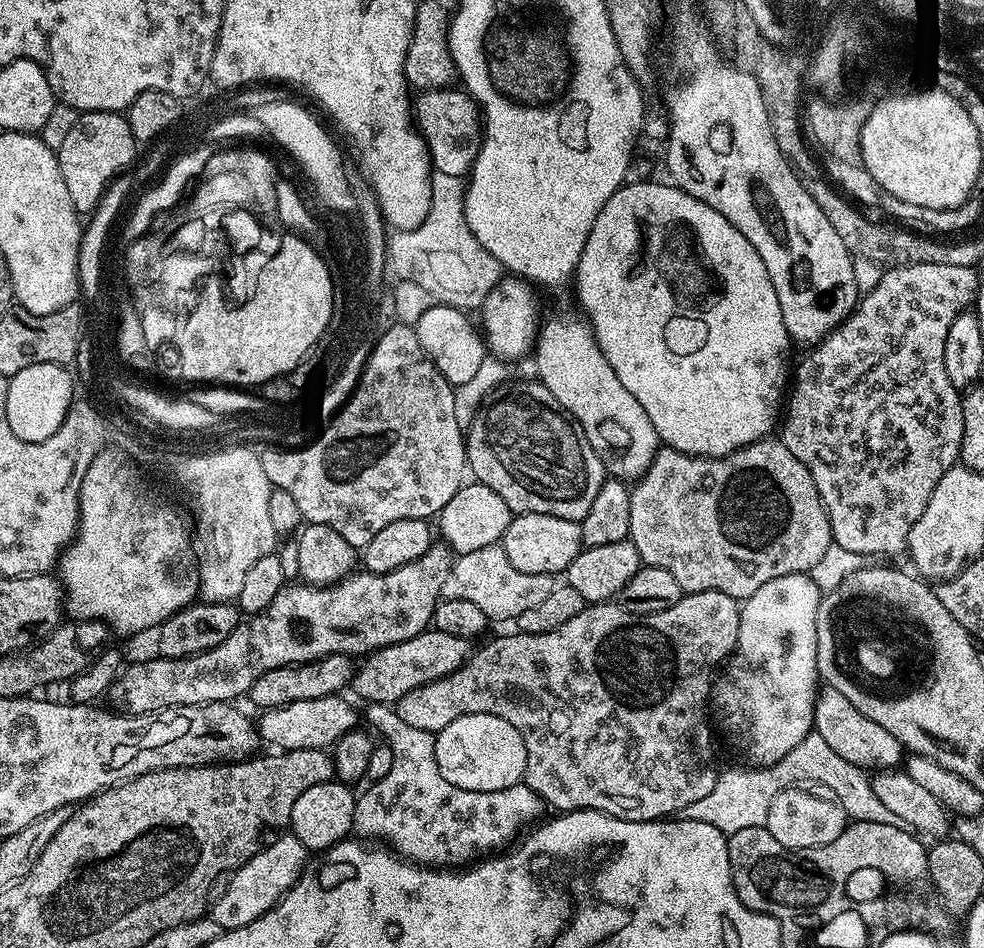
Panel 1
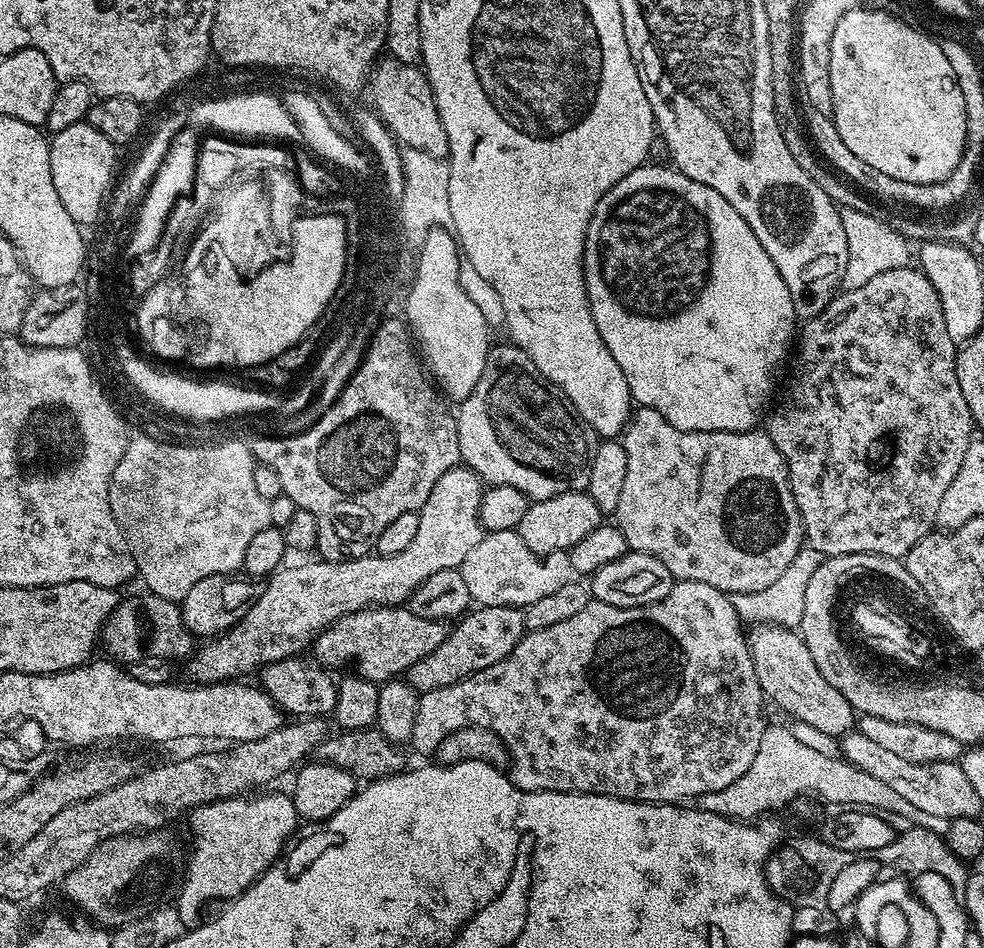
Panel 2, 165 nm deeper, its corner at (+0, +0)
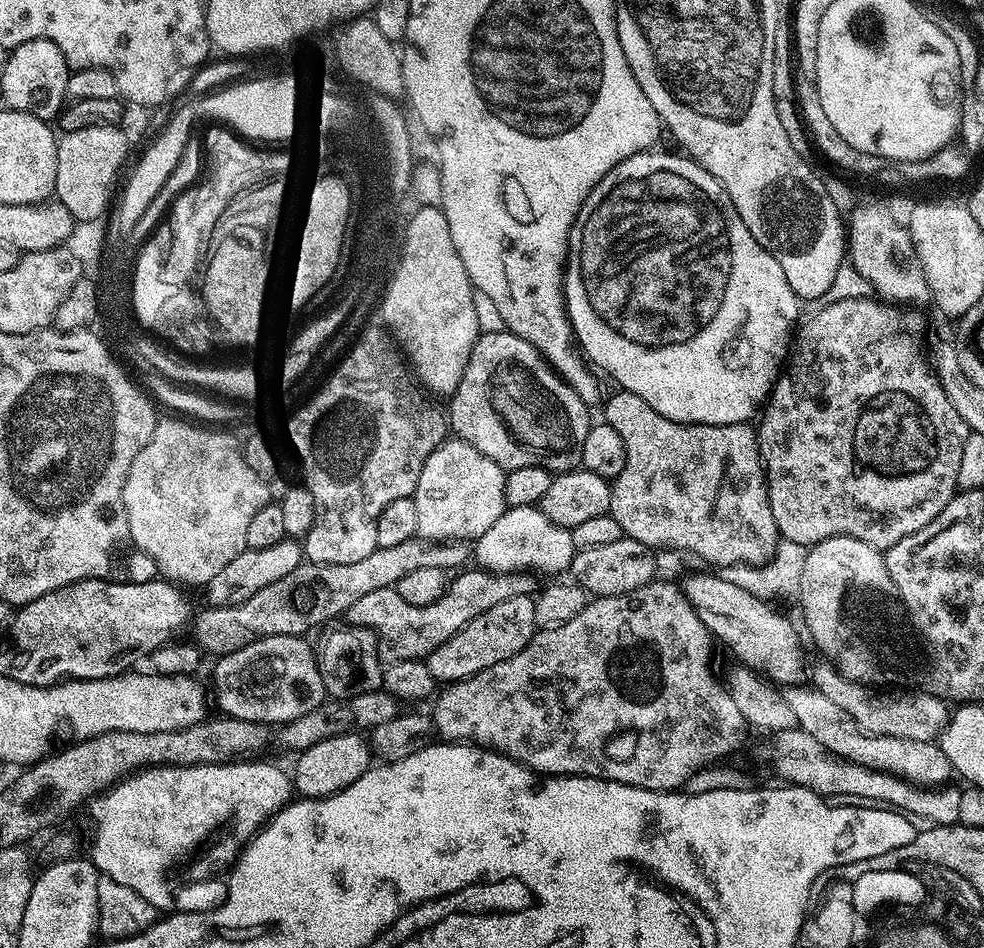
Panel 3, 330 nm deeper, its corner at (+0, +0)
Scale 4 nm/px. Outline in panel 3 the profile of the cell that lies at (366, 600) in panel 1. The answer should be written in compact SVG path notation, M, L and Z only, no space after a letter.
M445 438L426 458L422 474L418 474L418 486L414 493L418 530L424 540L473 541L498 518L502 518L506 502L506 472L498 462L486 458L470 442L459 438Z

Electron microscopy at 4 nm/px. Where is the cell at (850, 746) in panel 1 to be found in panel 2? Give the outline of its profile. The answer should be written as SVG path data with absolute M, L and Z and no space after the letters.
M758 624L747 633L747 637L754 674L758 674L758 686L769 701L772 699L782 711L789 712L793 721L806 722L824 734L839 738L845 732L853 731L857 713L850 702L846 702L826 678L822 678L799 631L781 628L779 624Z

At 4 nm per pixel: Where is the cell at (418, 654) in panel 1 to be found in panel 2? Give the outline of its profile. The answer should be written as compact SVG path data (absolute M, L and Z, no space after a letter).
M476 606L455 627L449 631L442 646L426 654L426 658L418 658L418 662L408 668L406 680L418 693L454 686L454 682L462 682L462 678L470 678L470 674L478 674L478 670L486 670L486 666L502 662L502 658L512 653L525 634L524 609L514 606Z

